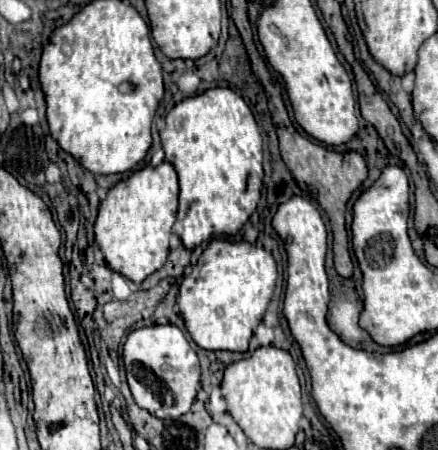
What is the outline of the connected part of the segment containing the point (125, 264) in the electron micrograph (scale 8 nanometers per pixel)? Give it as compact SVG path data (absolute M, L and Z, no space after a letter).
M162 161L156 167L142 167L116 183L100 203L94 223L96 241L110 269L132 279L134 283L142 283L150 273L158 271L168 257L168 239L176 221L176 209L178 175L168 161Z

